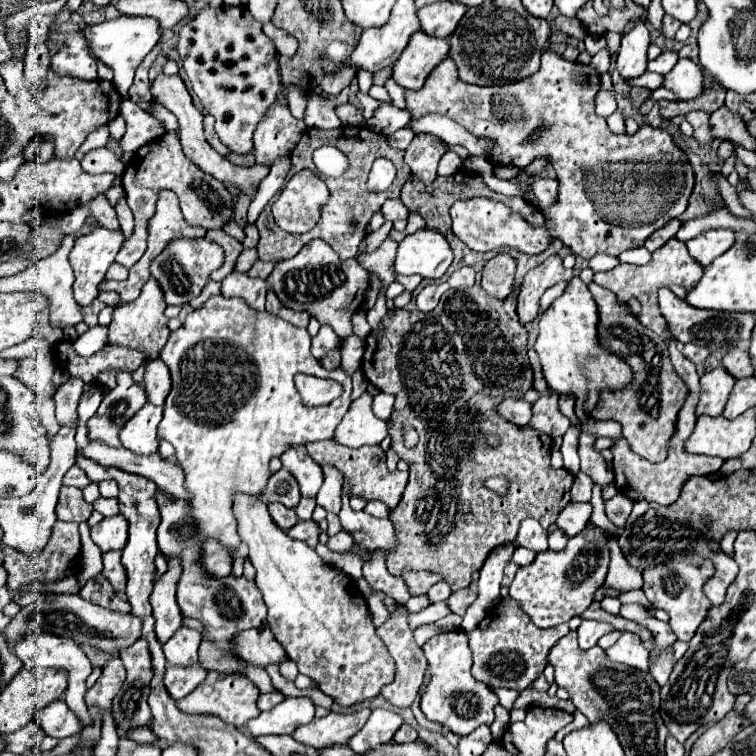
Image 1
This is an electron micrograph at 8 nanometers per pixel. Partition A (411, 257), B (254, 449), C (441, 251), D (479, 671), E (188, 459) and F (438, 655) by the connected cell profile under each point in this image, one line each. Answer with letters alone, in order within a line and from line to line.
A C
B E
D
F

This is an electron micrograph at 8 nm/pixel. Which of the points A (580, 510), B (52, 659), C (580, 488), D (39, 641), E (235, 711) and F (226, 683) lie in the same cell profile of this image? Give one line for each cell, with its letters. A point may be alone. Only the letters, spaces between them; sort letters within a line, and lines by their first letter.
A
B D
C
E F

